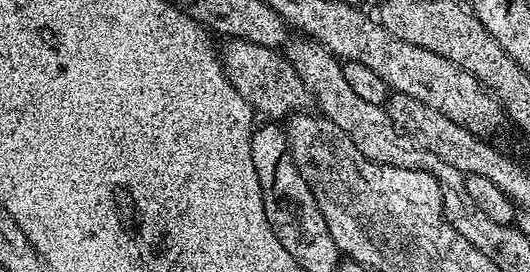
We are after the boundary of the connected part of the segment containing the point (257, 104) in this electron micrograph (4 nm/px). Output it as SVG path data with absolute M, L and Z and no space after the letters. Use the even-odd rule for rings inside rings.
M228 39L219 46L220 64L228 74L230 83L242 99L252 106L257 114L264 119L287 119L293 113L307 110L310 105L306 83L294 71L283 52L262 47L258 43L250 43L246 39Z

